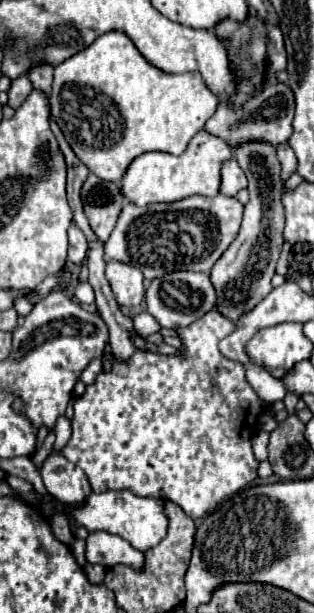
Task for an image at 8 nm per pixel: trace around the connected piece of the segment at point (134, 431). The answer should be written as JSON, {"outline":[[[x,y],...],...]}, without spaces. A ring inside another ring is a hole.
{"outline":[[[210,311],[208,315],[204,315],[202,319],[198,319],[196,323],[178,329],[180,339],[186,347],[186,351],[180,351],[180,355],[158,355],[158,353],[150,353],[150,351],[138,351],[128,363],[120,363],[114,359],[114,369],[112,373],[100,373],[94,385],[86,387],[86,393],[74,401],[74,419],[72,419],[72,437],[68,441],[68,445],[62,449],[62,455],[72,461],[76,467],[80,467],[94,493],[102,493],[106,489],[128,489],[138,497],[154,497],[154,499],[170,499],[176,505],[180,505],[184,509],[184,513],[192,519],[200,519],[206,513],[210,513],[212,509],[218,507],[218,503],[226,501],[228,497],[232,497],[234,493],[238,493],[240,489],[244,489],[250,481],[254,481],[256,469],[258,469],[258,461],[252,453],[250,447],[250,437],[256,429],[256,421],[258,415],[264,411],[264,401],[260,401],[260,397],[252,391],[250,385],[240,385],[240,363],[232,363],[228,359],[224,359],[218,351],[218,341],[224,339],[230,331],[232,331],[234,323],[230,319],[226,319],[222,313],[218,311]]]}

